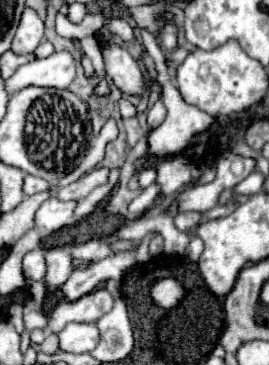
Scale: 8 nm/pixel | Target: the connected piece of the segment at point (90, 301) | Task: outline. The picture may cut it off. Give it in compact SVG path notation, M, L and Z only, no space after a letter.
M102 287L96 289L94 293L88 293L76 301L62 299L56 303L56 307L48 315L48 331L50 333L60 333L66 323L72 321L82 321L82 323L94 323L104 315L102 301L110 301L110 293Z

